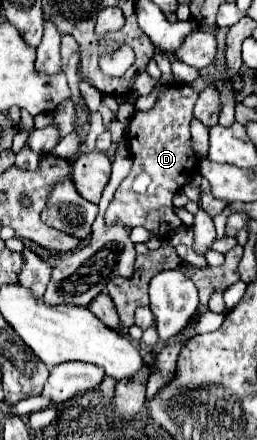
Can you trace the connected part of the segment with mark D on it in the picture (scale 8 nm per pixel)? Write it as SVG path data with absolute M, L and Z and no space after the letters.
M170 84L170 88L160 94L154 108L136 112L128 128L128 148L132 152L132 170L122 180L114 192L114 200L108 212L128 226L144 226L152 238L166 238L168 232L182 226L180 218L174 214L172 196L194 176L198 158L192 152L190 142L190 120L198 92L186 88L184 84Z

